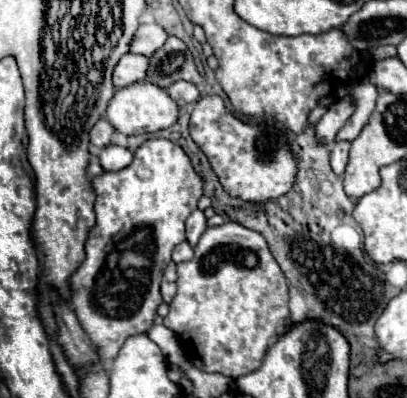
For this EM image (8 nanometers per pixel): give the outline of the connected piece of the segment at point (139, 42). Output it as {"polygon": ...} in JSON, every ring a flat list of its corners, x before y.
{"polygon":[[156,22,142,24,136,30,136,36,132,40,130,52,150,58,156,50,160,50,166,44,166,38,168,38,168,34,166,34,166,30,160,24,156,24]]}

